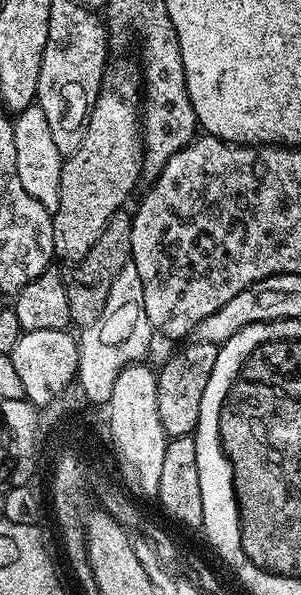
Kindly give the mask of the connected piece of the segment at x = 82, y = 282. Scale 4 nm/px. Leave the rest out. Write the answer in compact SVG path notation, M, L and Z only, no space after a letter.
M128 211L116 212L103 226L103 234L99 234L99 242L87 250L82 260L72 265L70 272L64 273L67 286L67 303L71 305L71 318L78 329L89 328L97 321L99 314L103 314L103 306L107 306L107 293L123 270L131 262L133 251L131 250L131 226L133 217Z

